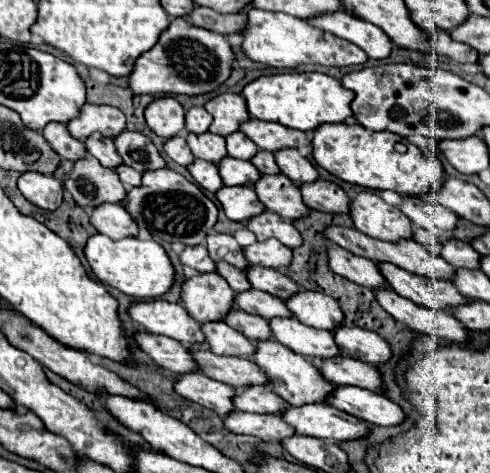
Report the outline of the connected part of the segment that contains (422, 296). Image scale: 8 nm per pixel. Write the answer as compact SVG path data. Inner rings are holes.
M378 262L376 266L392 290L416 304L428 306L432 310L448 310L448 306L464 302L464 296L452 286L452 282L438 282L428 276L418 276L396 268L390 262Z

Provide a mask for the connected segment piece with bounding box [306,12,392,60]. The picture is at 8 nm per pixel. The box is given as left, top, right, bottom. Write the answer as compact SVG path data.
M326 12L316 14L314 18L306 18L310 26L316 26L320 30L326 30L334 36L340 36L342 40L348 40L356 46L360 46L370 58L386 58L392 50L390 38L374 24L368 24L366 20L358 20L352 14L346 12Z

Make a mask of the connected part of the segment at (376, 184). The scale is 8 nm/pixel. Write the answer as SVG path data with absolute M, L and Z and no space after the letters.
M324 124L314 130L312 154L318 166L350 184L374 190L394 190L398 194L422 196L436 190L442 180L442 164L438 158L426 158L416 146L408 146L404 154L394 150L398 138L392 132L374 132L360 124Z

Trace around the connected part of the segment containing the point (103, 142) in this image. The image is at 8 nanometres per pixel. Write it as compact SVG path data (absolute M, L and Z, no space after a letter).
M102 134L88 136L84 146L86 146L86 152L106 168L116 168L116 164L122 164L122 158L116 154L114 142L110 138L104 138Z

